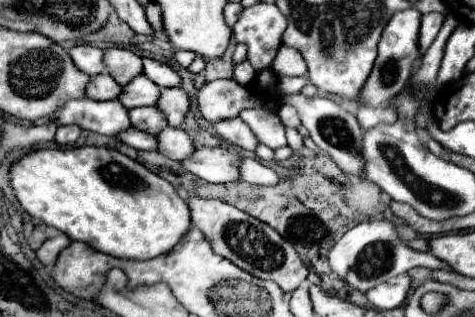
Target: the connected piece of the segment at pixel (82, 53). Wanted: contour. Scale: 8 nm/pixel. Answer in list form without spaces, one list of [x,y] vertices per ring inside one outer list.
[[[81,44],[81,46],[73,46],[71,48],[71,58],[75,62],[75,66],[79,70],[83,70],[89,76],[101,74],[105,72],[105,62],[103,62],[103,50],[89,46],[89,44]]]

